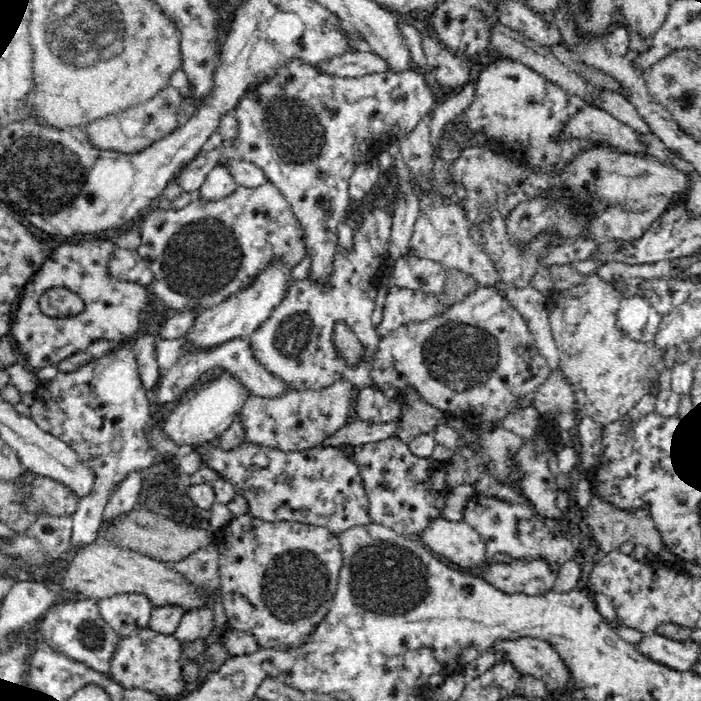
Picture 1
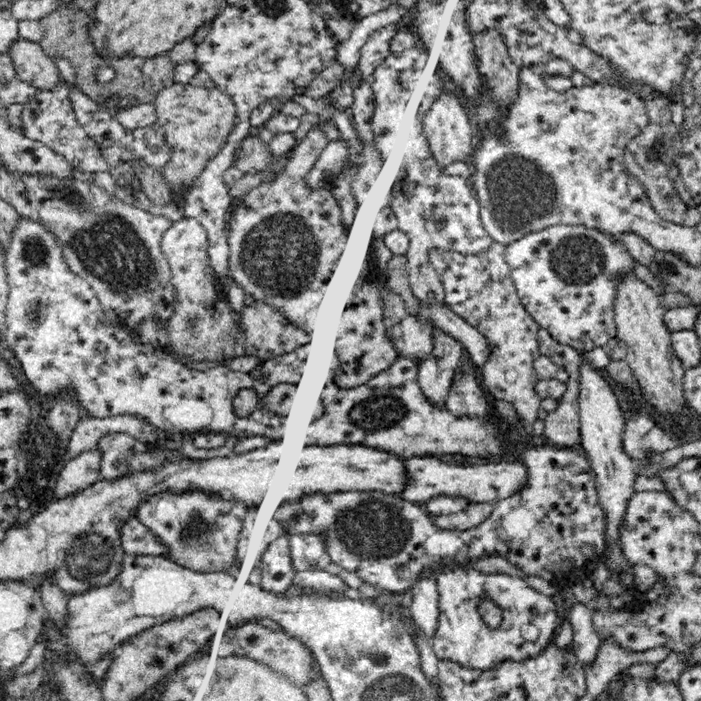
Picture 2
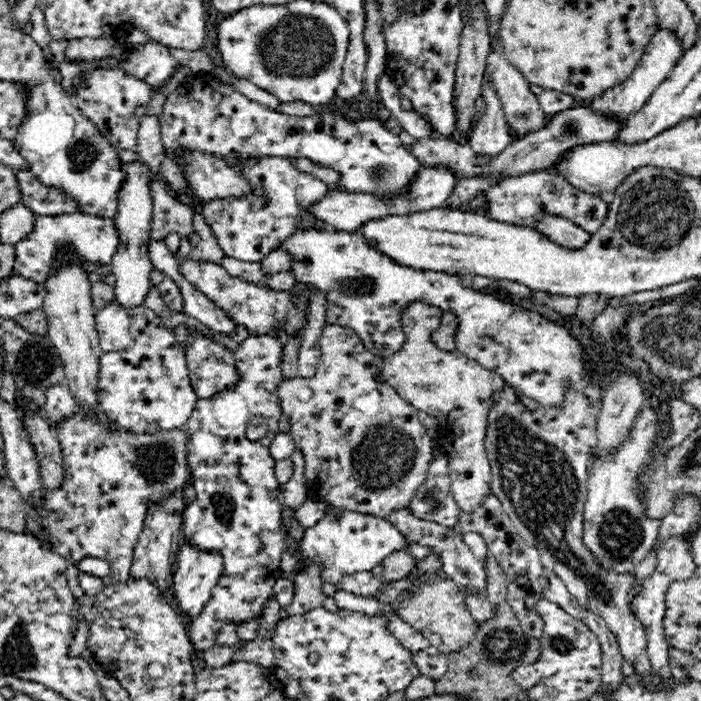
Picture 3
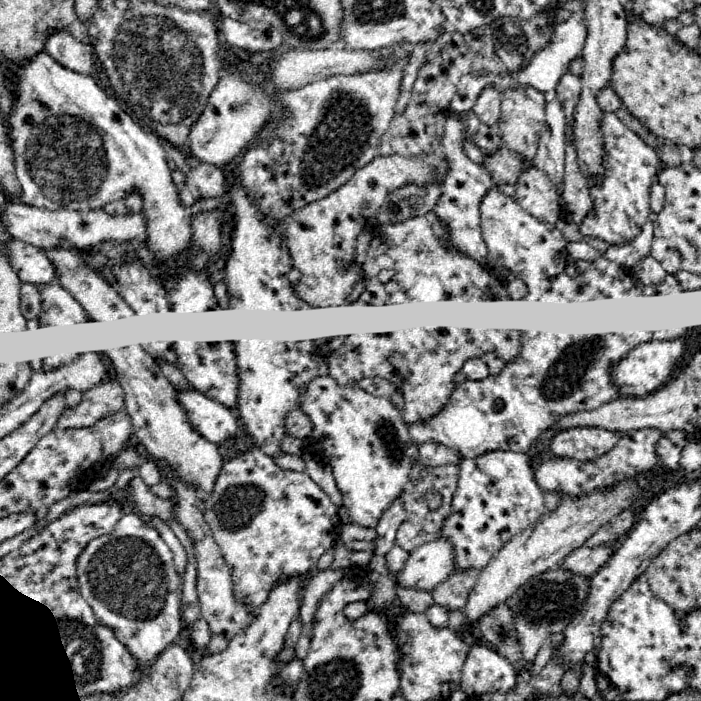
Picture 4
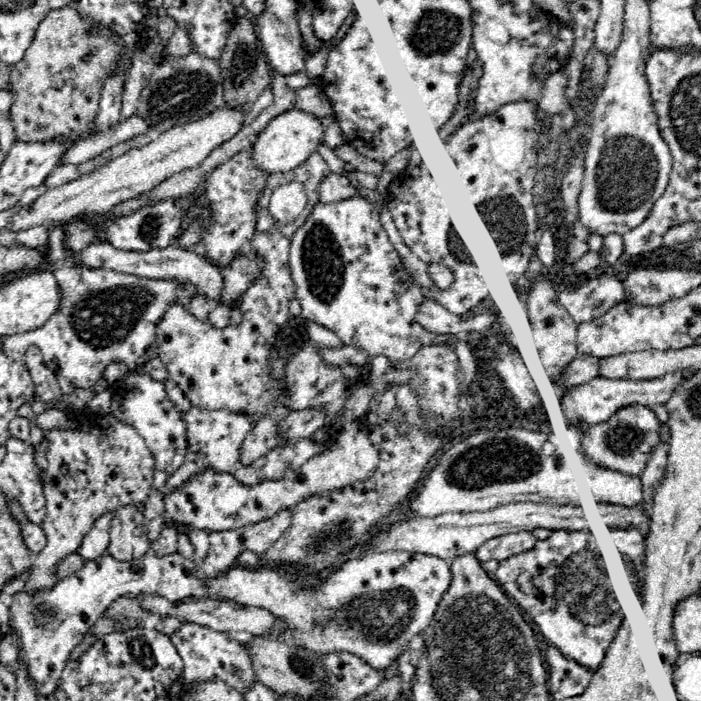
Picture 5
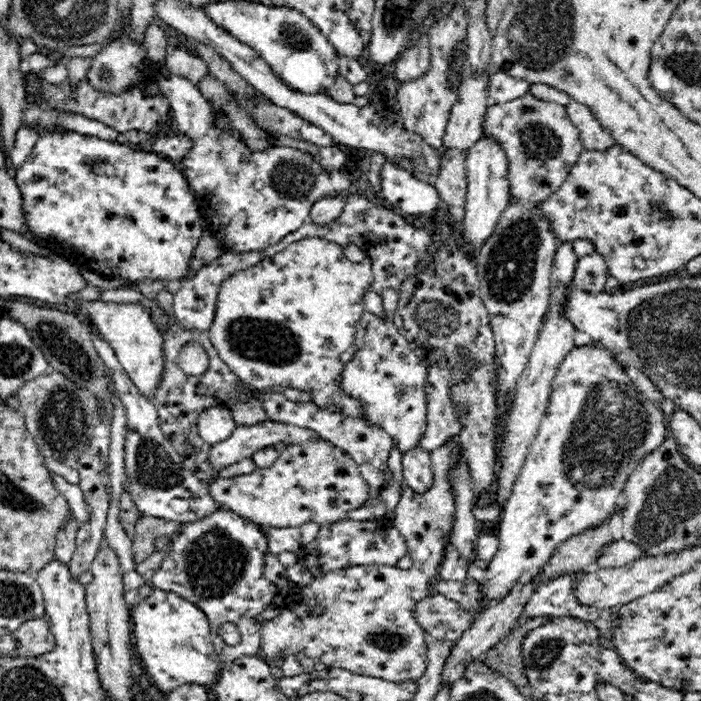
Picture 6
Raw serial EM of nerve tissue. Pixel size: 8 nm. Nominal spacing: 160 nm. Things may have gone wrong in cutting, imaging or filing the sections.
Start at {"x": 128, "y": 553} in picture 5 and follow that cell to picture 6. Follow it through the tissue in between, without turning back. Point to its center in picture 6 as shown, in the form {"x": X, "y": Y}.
{"x": 442, "y": 619}

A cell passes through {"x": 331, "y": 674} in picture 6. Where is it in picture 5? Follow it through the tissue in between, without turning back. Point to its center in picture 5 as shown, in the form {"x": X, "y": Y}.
{"x": 15, "y": 477}

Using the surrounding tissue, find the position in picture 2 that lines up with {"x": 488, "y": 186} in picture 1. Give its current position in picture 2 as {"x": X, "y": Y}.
{"x": 130, "y": 334}

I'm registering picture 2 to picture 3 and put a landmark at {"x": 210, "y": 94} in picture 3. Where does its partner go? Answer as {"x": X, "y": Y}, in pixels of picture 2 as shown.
{"x": 557, "y": 564}

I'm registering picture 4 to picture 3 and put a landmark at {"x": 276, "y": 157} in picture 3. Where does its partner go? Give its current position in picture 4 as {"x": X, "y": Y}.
{"x": 230, "y": 530}

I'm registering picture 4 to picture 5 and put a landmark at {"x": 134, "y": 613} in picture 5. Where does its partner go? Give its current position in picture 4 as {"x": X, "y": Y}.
{"x": 501, "y": 43}

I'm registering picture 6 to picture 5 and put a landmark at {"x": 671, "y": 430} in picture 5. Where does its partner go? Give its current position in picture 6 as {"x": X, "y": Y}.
{"x": 546, "y": 88}

